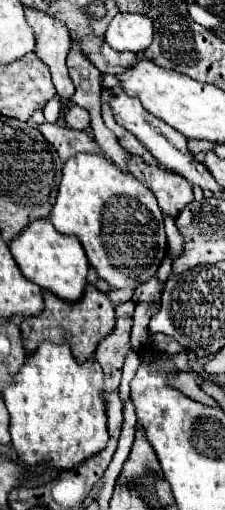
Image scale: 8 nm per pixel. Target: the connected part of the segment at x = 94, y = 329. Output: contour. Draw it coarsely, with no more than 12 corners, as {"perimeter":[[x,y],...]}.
{"perimeter":[[94,285],[76,303],[44,293],[46,309],[20,323],[32,355],[62,343],[84,363],[114,329],[108,295]]}

